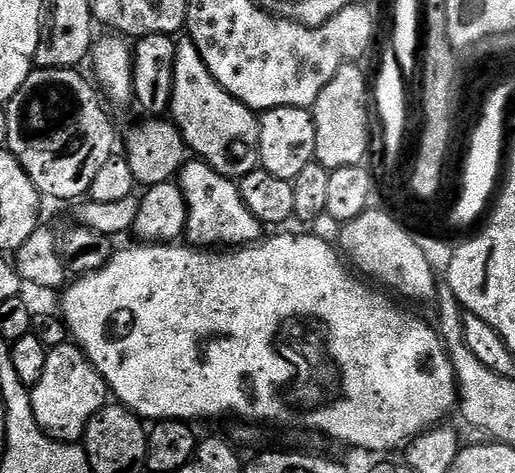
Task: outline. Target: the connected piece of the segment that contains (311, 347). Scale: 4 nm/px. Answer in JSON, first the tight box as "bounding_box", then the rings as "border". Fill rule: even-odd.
{"bounding_box":[62,234,458,452],"border":[[[305,234],[305,236],[272,236],[261,239],[254,244],[246,244],[237,246],[231,250],[209,250],[207,248],[198,248],[189,246],[184,242],[132,242],[129,248],[113,251],[109,258],[108,264],[102,266],[96,272],[86,273],[79,278],[73,279],[71,283],[63,289],[64,295],[64,312],[62,311],[62,319],[68,327],[68,335],[88,356],[88,361],[98,370],[98,374],[102,374],[102,378],[108,384],[108,391],[123,407],[129,412],[135,412],[137,416],[148,422],[158,420],[182,420],[185,422],[197,422],[196,420],[216,420],[219,416],[224,416],[229,412],[232,416],[237,416],[240,422],[256,422],[252,420],[261,420],[264,424],[285,424],[288,428],[305,428],[308,432],[321,432],[324,436],[329,436],[332,440],[341,440],[344,444],[349,444],[352,448],[365,448],[368,452],[384,452],[387,448],[400,448],[412,443],[418,436],[424,435],[425,432],[443,425],[444,420],[451,412],[455,413],[458,408],[458,389],[456,386],[456,371],[452,365],[452,357],[448,355],[448,348],[444,344],[444,337],[440,335],[435,327],[432,328],[424,320],[419,320],[416,316],[411,316],[404,308],[399,308],[395,304],[397,301],[393,299],[387,291],[377,290],[371,283],[365,282],[345,261],[342,259],[341,253],[335,247],[326,242],[322,242],[322,238]],[[121,316],[128,323],[128,329],[121,336],[111,336],[112,323]]]}

